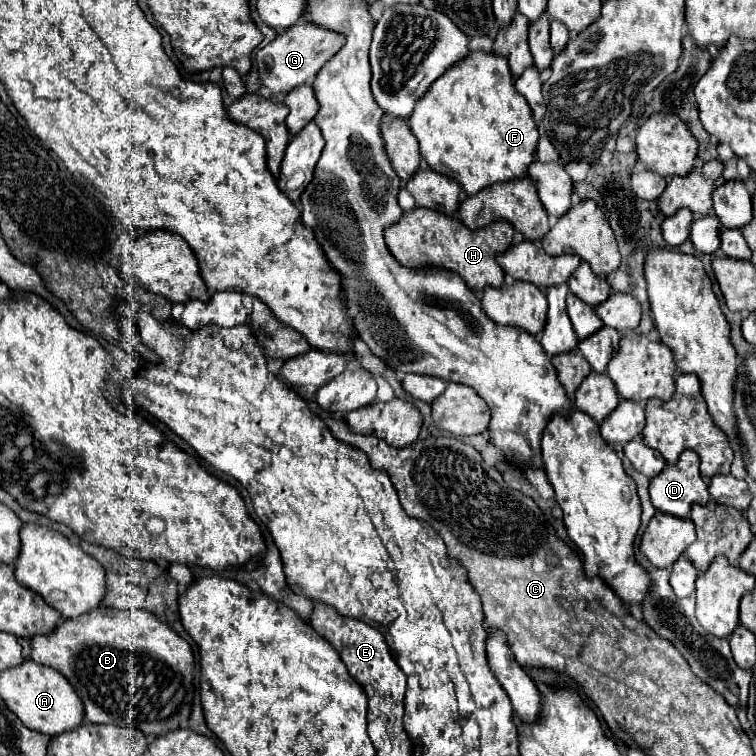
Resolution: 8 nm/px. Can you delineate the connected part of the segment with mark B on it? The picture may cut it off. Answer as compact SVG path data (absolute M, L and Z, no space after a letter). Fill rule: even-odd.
M98 607L92 613L68 619L48 637L36 635L32 641L32 661L60 671L76 689L84 703L84 715L90 723L112 723L138 727L144 735L162 737L188 725L194 701L194 653L168 623L162 623L150 611L122 611Z

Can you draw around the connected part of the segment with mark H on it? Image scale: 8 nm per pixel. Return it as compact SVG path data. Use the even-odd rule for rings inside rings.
M416 207L412 211L406 211L402 219L390 227L386 227L386 243L392 251L392 255L408 265L408 267L420 267L420 265L436 265L450 269L458 273L468 287L480 291L486 285L502 285L504 283L504 271L496 263L496 255L506 251L512 243L512 225L504 219L490 223L482 229L468 229L462 221L452 219L448 215L442 215L440 211Z

